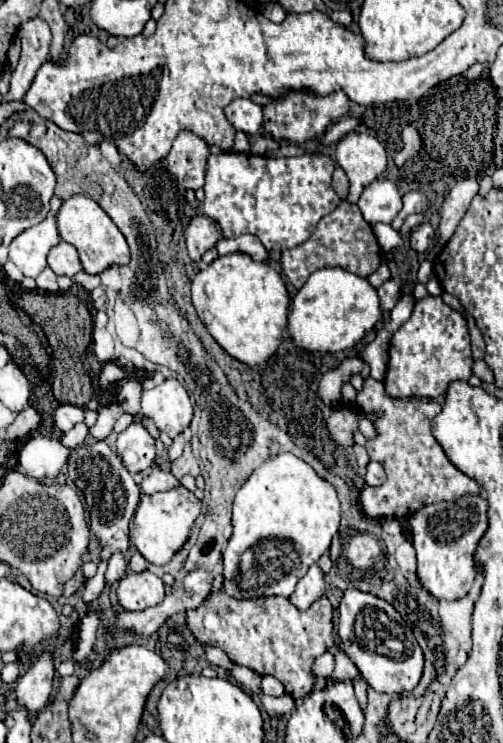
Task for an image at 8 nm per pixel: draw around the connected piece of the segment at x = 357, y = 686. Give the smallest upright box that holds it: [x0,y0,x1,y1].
[354,678,368,710]

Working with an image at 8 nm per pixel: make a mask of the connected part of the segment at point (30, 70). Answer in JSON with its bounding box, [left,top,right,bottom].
[4,16,52,100]

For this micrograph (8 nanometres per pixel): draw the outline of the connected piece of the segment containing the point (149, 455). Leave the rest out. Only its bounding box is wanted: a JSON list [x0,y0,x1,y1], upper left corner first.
[118,424,156,474]

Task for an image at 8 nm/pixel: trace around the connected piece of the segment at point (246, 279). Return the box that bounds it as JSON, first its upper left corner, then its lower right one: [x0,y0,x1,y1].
[192,252,288,366]

